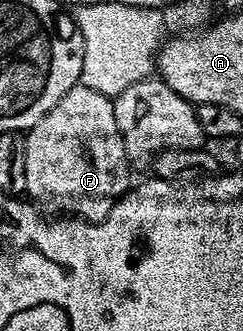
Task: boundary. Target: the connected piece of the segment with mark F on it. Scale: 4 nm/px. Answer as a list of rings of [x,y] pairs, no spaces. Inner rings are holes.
[[[82,84],[71,87],[26,133],[26,150],[24,151],[24,179],[26,180],[25,196],[39,206],[51,205],[54,209],[63,209],[66,213],[75,213],[75,218],[86,223],[97,223],[106,218],[119,197],[131,188],[129,175],[131,166],[124,151],[124,139],[120,139],[120,127],[116,127],[114,103],[111,98],[100,95]]]

